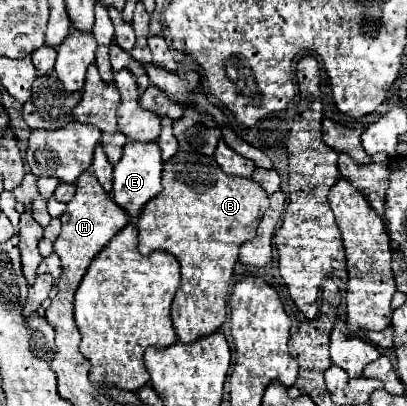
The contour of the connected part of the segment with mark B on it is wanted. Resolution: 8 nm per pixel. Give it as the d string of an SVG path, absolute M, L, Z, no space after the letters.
M178 151L162 173L162 193L142 209L136 221L140 253L172 253L180 267L180 291L172 301L172 325L182 343L194 343L212 335L226 321L226 299L238 249L254 237L268 209L269 196L252 179L226 175L212 157Z

